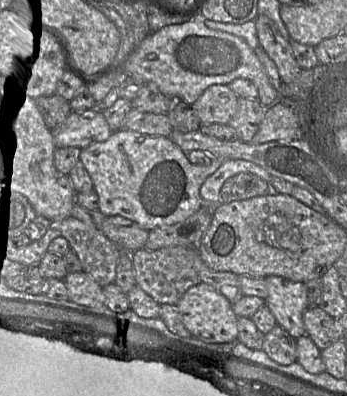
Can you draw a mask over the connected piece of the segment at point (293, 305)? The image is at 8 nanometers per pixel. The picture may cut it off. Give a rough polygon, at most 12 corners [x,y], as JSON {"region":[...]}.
{"region":[[277,275],[264,300],[278,325],[295,339],[306,335],[306,284]]}

